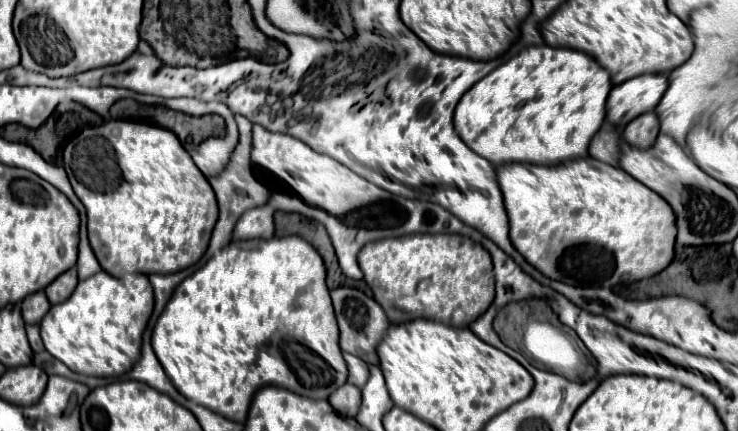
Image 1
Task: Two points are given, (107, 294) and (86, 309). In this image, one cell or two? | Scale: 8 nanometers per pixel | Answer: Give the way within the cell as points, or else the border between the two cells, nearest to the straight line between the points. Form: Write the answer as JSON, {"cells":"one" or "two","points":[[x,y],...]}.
{"cells":"one","points":[[85,305]]}

